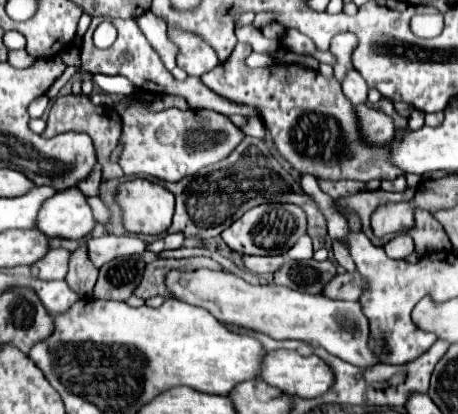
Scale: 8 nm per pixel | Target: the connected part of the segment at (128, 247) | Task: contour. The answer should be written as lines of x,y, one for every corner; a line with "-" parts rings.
101,236
87,240
89,260
93,266
101,268
105,262
119,256
133,256
145,252
145,242
135,236

